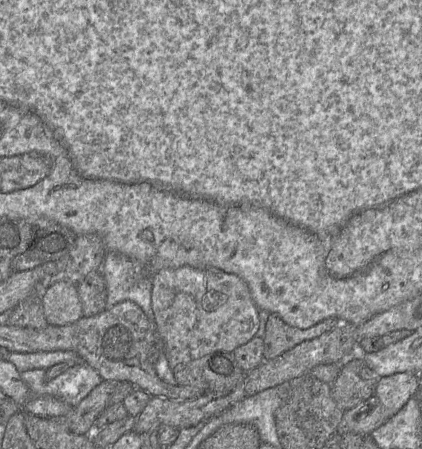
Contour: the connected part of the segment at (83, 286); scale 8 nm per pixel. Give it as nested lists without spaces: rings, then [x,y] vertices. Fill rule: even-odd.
[[[100,271],[88,274],[78,284],[77,290],[82,304],[82,317],[94,316],[106,309],[107,290]]]

